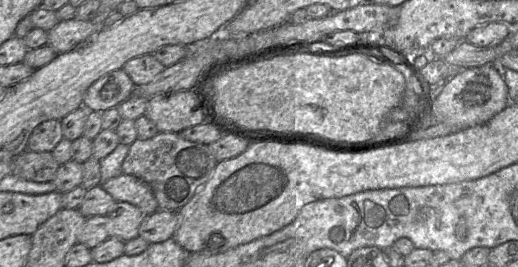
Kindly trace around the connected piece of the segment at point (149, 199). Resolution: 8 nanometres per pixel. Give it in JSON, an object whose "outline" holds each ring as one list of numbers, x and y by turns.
{"outline":[[120,174,101,184,116,202,130,203,147,215,159,210,158,202,148,183,133,175]]}

